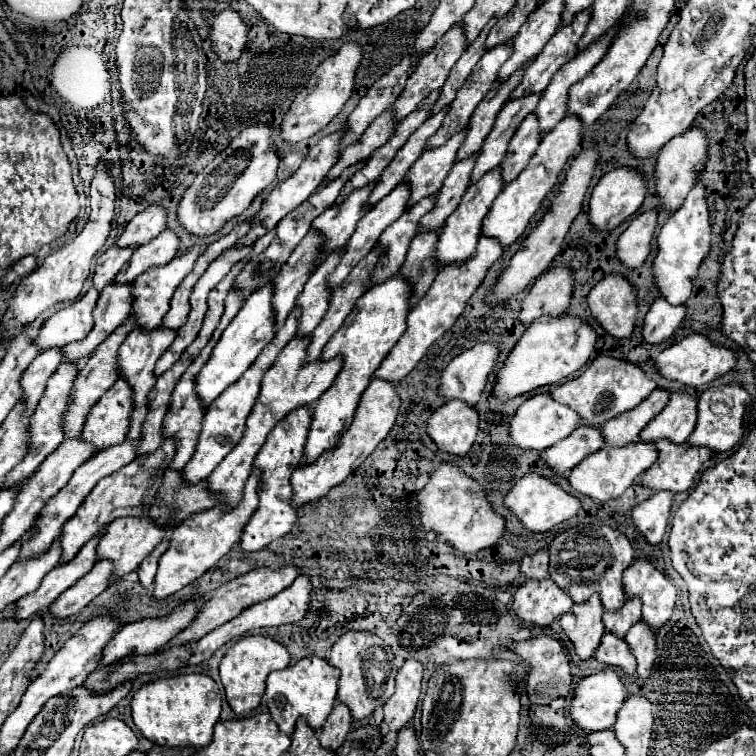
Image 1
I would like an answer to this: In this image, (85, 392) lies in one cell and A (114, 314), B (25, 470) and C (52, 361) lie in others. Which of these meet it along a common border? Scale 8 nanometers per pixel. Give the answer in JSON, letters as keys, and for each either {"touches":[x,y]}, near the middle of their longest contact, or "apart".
{"A":{"touches":[105,339]},"B":{"touches":[69,401]},"C":"apart"}

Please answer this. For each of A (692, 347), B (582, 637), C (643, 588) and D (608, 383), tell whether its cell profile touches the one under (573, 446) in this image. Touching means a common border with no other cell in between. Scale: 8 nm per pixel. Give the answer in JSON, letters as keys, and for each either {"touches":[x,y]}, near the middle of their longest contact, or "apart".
{"A":"apart","B":"apart","C":"apart","D":{"touches":[592,426]}}

